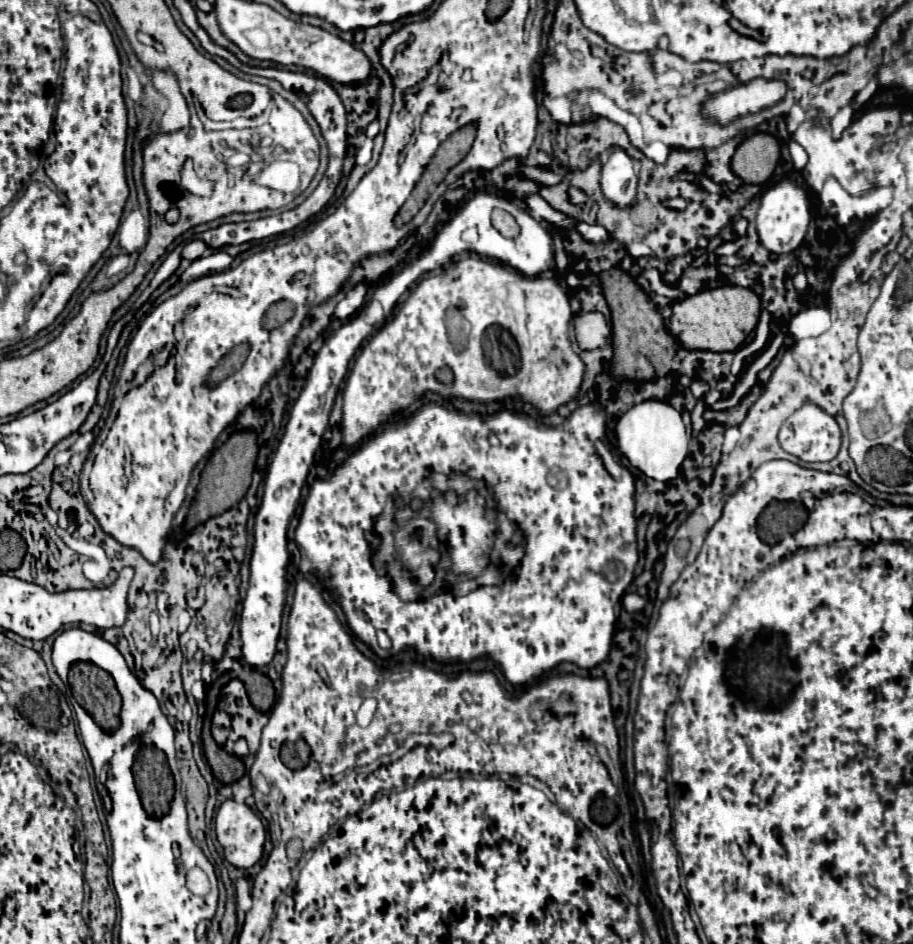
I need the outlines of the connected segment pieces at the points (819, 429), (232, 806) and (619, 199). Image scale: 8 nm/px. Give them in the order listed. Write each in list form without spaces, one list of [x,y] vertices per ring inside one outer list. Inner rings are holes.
[[[806,404],[804,408],[794,412],[782,424],[778,442],[780,442],[782,450],[786,450],[788,454],[792,454],[804,462],[828,462],[828,460],[836,458],[836,454],[840,450],[840,428],[836,424],[834,416],[826,414],[824,410],[820,410],[814,404]]]
[[[226,800],[216,814],[216,838],[224,848],[226,860],[242,870],[252,868],[264,854],[264,844],[266,844],[266,830],[260,818],[246,806],[236,800]]]
[[[612,150],[602,164],[602,192],[604,198],[618,206],[628,208],[634,204],[638,187],[640,164],[624,150]]]

